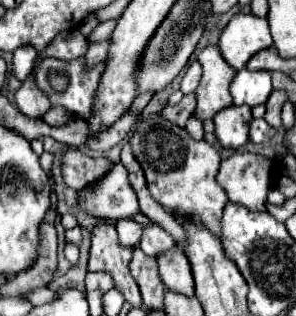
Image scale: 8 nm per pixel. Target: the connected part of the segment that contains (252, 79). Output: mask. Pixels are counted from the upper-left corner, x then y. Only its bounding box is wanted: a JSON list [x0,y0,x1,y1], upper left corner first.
[231,69,271,105]

